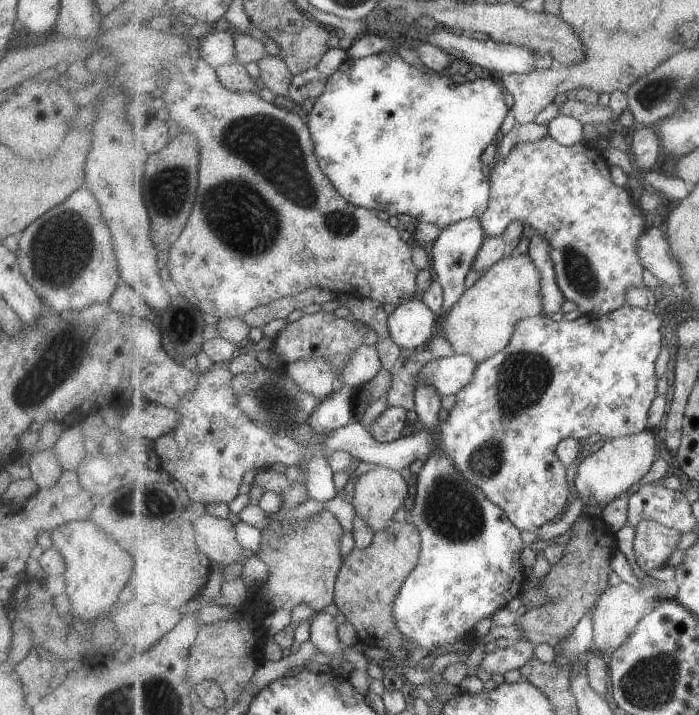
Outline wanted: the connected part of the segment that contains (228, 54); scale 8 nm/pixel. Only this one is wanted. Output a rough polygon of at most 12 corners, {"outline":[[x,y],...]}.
{"outline":[[215,30],[199,43],[215,68],[236,60],[235,34]]}

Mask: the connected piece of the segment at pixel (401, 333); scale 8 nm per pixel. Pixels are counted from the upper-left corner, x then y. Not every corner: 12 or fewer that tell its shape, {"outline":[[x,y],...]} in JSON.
{"outline":[[423,300],[389,314],[389,336],[402,352],[437,333],[440,316]]}

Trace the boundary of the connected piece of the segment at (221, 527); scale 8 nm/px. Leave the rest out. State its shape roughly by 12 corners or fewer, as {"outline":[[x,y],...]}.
{"outline":[[203,515],[196,540],[211,562],[244,564],[235,526]]}

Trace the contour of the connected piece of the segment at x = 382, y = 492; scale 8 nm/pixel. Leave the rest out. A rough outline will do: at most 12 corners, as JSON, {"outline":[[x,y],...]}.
{"outline":[[376,465],[357,479],[352,505],[375,532],[404,505],[399,470]]}

